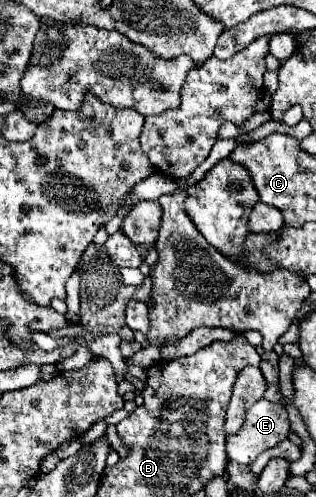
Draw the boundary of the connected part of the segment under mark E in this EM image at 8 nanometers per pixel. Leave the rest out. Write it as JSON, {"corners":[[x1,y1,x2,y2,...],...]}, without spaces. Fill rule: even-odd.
{"corners":[[259,400,245,414,243,426,227,436,227,458,237,464,251,464,263,450,289,438,287,412,277,402]]}

